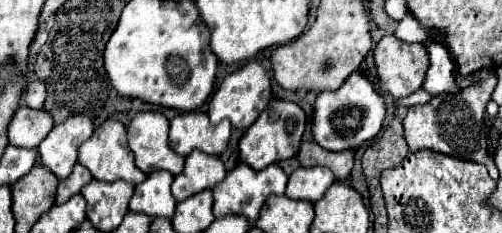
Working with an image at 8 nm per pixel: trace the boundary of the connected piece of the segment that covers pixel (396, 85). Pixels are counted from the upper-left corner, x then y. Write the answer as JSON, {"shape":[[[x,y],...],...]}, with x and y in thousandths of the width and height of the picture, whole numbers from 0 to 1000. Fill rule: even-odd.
{"shape":[[[765,155],[749,215],[753,343],[765,395],[805,421],[841,369],[857,240],[841,189],[809,189],[789,155]]]}

